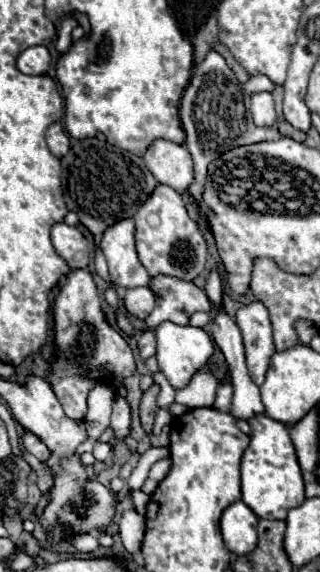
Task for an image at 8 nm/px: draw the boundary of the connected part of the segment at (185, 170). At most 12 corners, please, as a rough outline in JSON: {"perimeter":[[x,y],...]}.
{"perimeter":[[155,140],[143,160],[177,192],[193,182],[193,158],[183,144]]}

